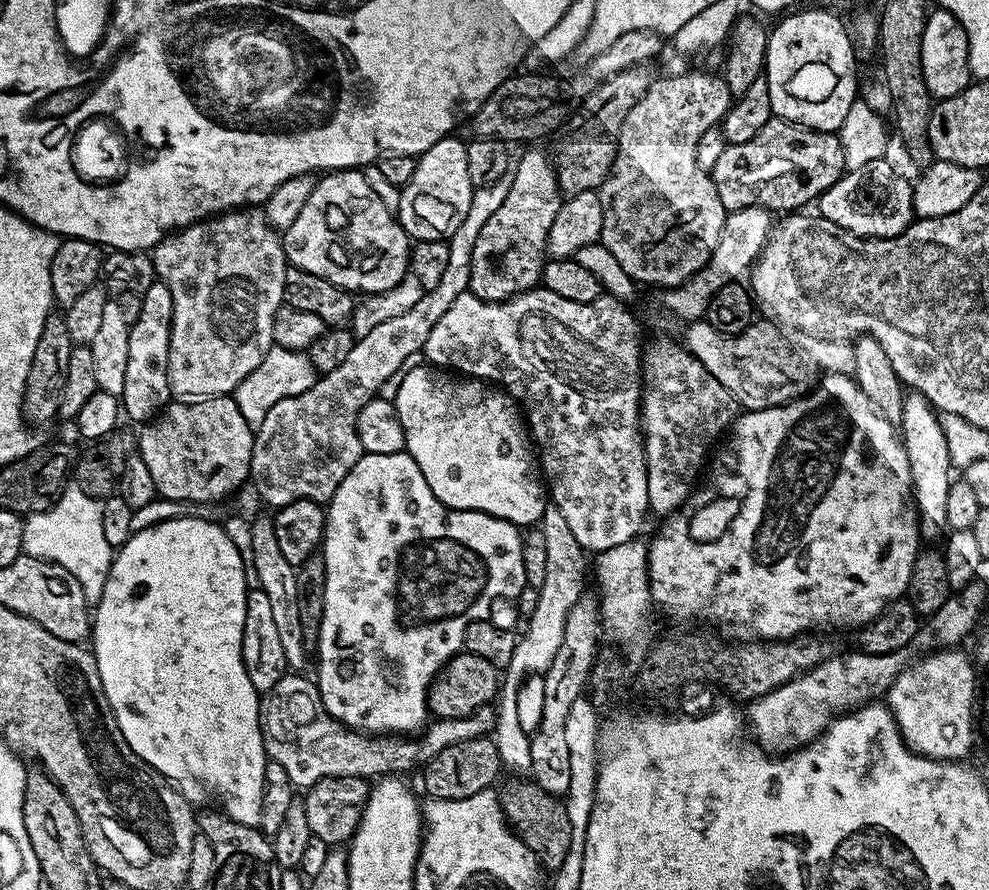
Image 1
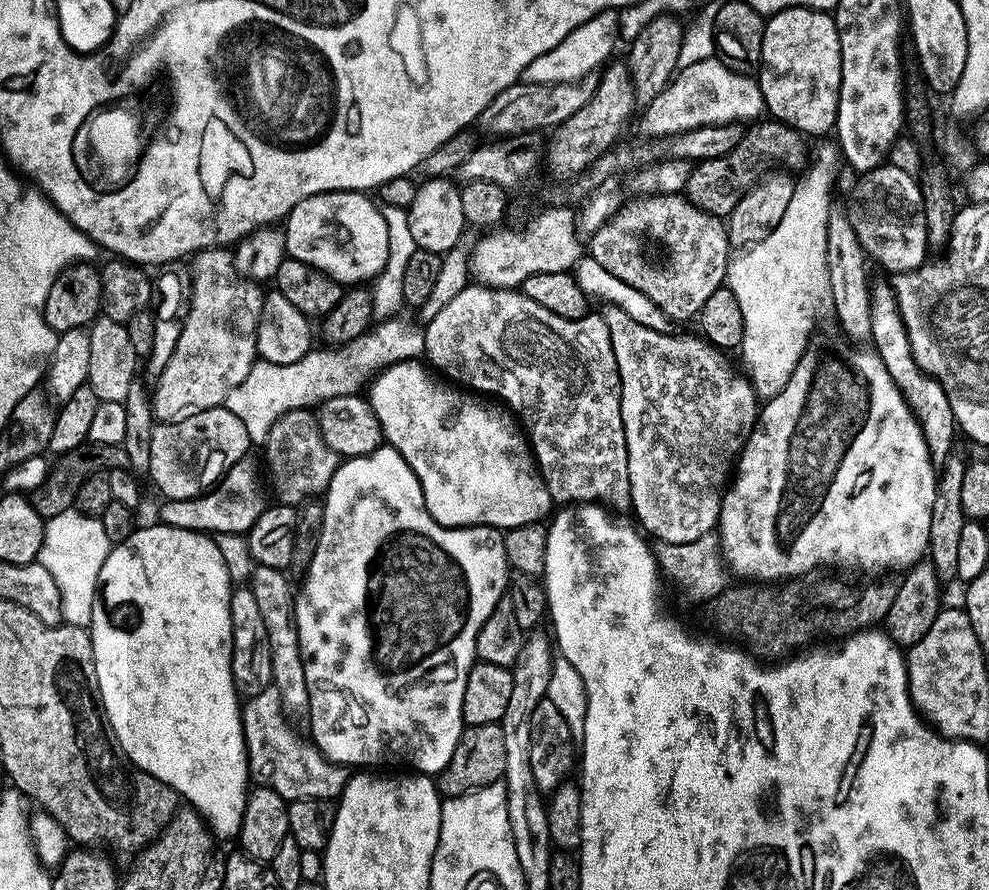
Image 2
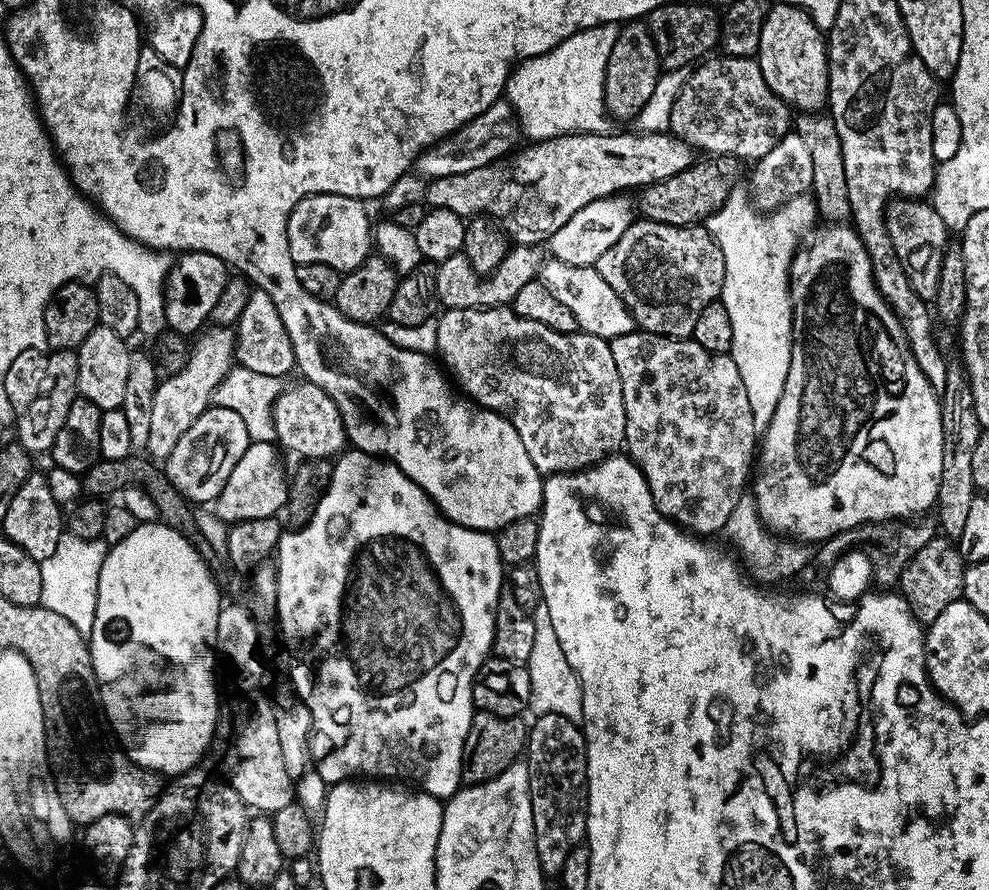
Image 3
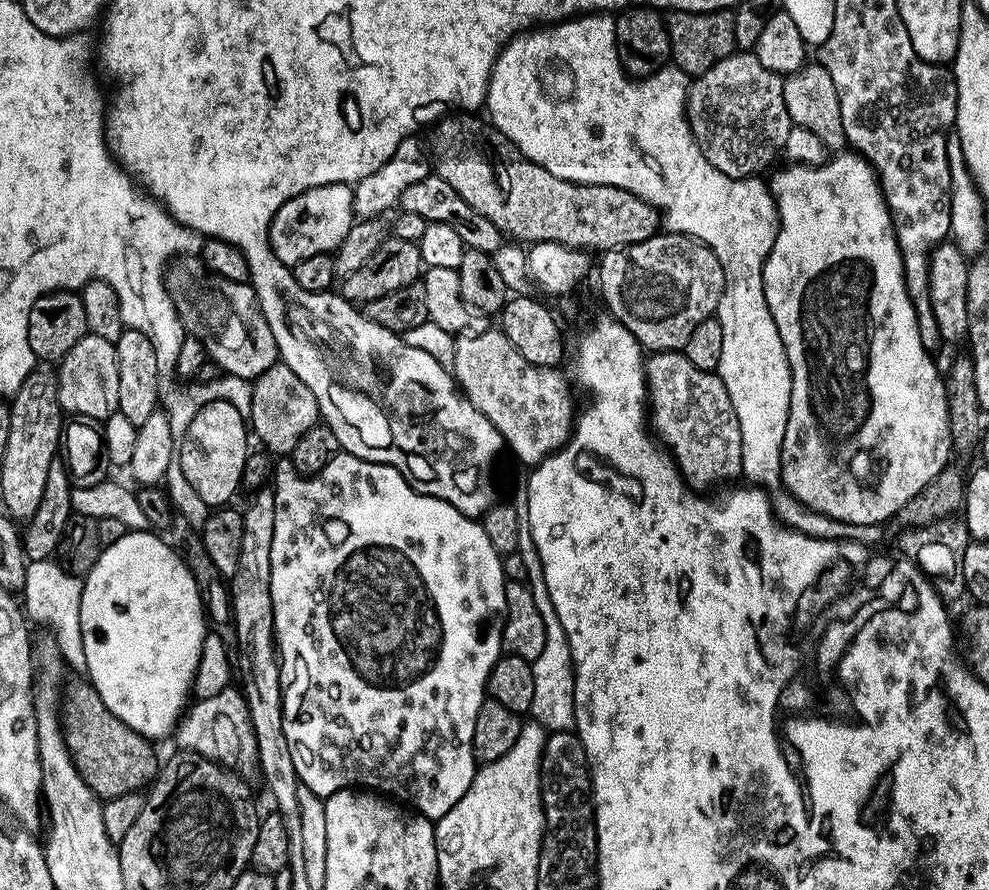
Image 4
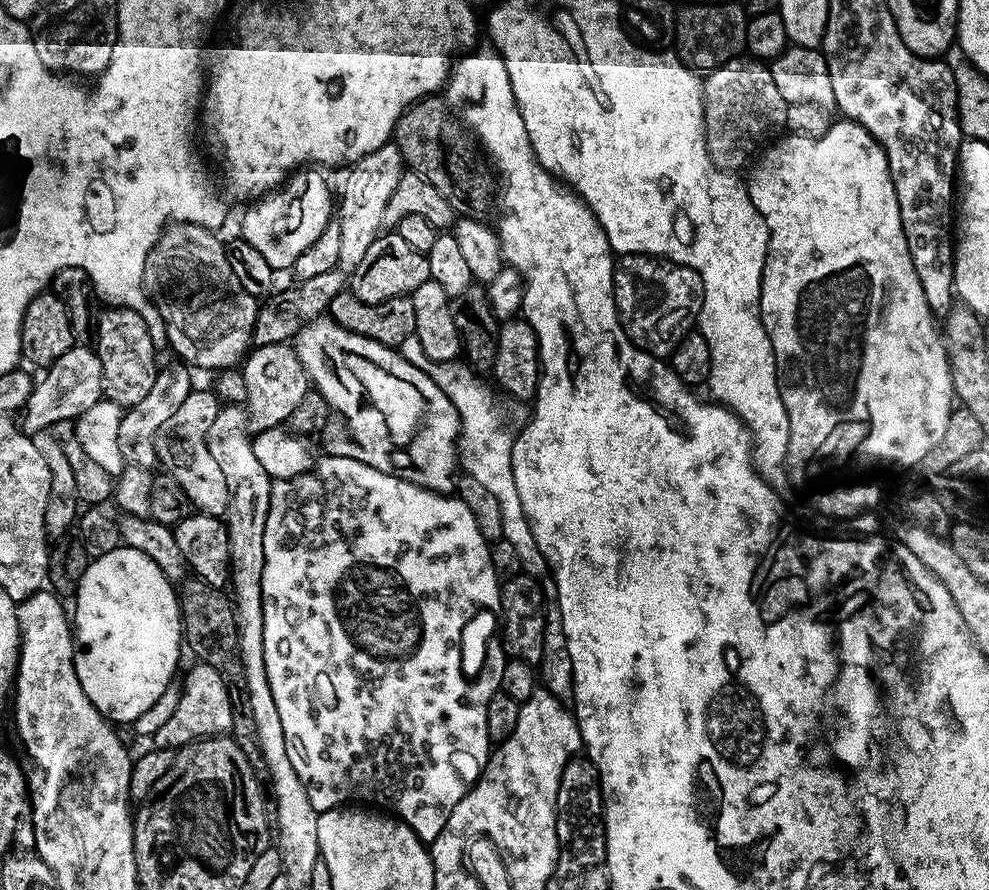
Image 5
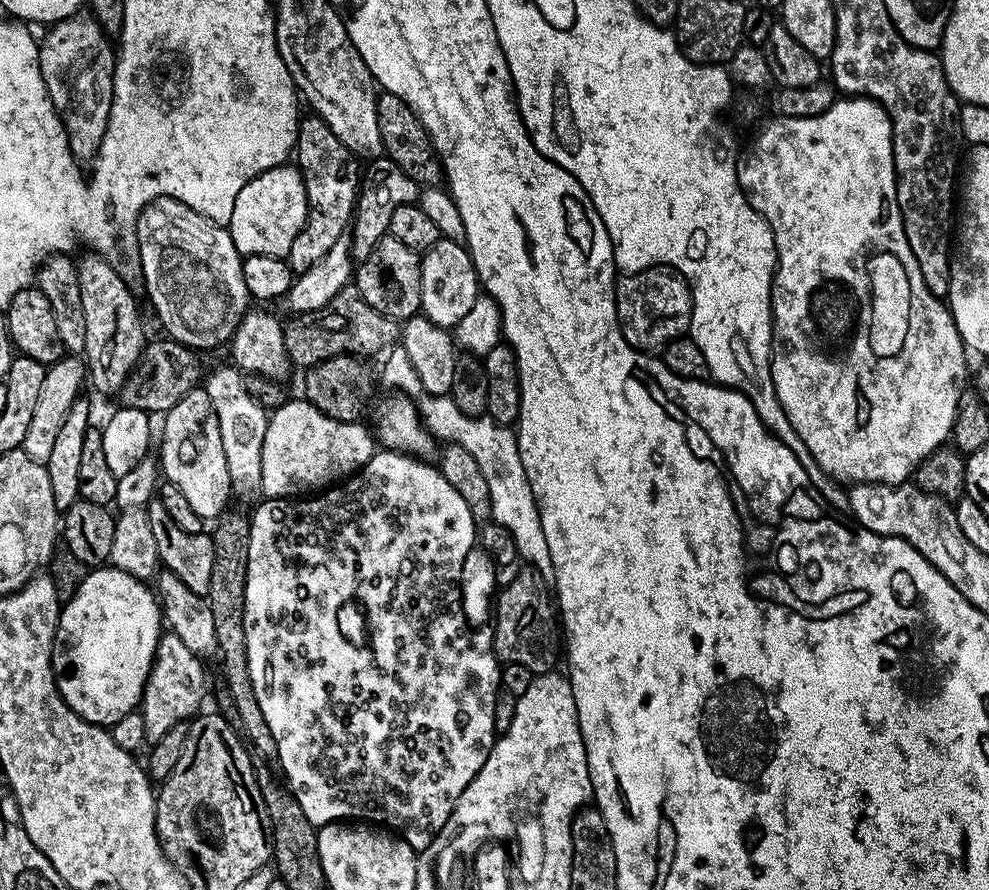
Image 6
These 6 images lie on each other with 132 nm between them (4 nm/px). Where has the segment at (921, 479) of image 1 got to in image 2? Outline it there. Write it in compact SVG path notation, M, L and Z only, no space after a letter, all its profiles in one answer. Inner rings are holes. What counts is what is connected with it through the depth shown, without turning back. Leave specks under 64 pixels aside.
M886 279L871 285L868 293L870 298L870 322L872 334L871 347L882 358L886 370L893 382L900 387L900 393L908 408L916 415L922 434L926 438L928 453L932 456L933 464L939 466L946 462L946 458L953 455L952 442L958 437L954 410L950 410L950 398L946 398L946 390L942 390L940 383L930 374L926 374L918 366L914 354L910 350L910 338L906 334L906 326L902 322L902 314L898 310L896 291Z

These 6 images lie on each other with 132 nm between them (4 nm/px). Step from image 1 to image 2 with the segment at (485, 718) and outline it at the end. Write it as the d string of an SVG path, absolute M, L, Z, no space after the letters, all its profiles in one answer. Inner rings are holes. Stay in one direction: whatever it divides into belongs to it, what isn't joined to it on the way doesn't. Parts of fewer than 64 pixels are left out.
M275 686L262 690L262 694L254 694L247 697L242 704L242 715L244 718L244 741L248 747L248 775L257 785L272 788L282 798L289 802L302 800L330 800L335 801L342 793L350 775L347 767L339 764L331 764L321 754L316 745L307 739L299 740L292 733L288 725L289 717L284 711L284 703Z

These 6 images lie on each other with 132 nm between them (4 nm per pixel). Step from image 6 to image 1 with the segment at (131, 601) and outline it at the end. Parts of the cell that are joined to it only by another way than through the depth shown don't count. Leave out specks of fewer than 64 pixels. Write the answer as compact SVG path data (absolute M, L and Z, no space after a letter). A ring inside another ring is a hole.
M196 514L162 521L141 532L133 532L132 537L115 553L112 569L108 571L106 586L102 590L102 598L94 604L90 648L96 657L98 674L102 678L102 690L106 690L106 698L114 710L118 730L122 730L122 738L130 742L130 750L134 750L138 758L142 758L151 768L163 774L183 794L189 804L199 806L207 800L221 800L224 803L223 815L242 826L259 828L262 818L266 753L264 735L260 729L261 693L254 690L254 682L250 682L250 674L246 674L246 666L242 658L248 591L242 554L227 536L223 523L215 524L214 521L203 520Z

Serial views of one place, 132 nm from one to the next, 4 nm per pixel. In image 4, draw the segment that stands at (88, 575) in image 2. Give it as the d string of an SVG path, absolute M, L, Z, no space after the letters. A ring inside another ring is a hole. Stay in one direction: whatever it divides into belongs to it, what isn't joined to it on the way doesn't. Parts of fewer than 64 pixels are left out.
M52 558L33 560L26 570L26 582L22 589L23 611L29 621L38 620L48 626L47 631L55 637L60 652L80 652L82 650L80 599L83 589L83 579L68 571L63 563Z

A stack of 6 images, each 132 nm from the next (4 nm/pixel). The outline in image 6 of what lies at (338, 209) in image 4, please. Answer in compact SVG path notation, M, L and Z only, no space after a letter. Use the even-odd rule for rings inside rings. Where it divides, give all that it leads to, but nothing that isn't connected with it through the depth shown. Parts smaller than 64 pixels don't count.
M281 166L258 174L258 178L246 182L246 186L238 190L238 198L234 198L234 214L230 214L226 227L241 257L284 258L290 246L294 246L294 238L298 238L304 229L307 217L308 199L299 167Z

